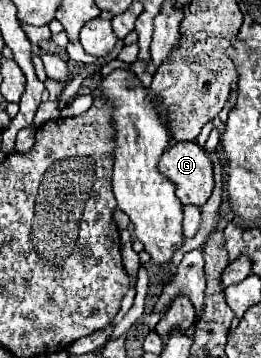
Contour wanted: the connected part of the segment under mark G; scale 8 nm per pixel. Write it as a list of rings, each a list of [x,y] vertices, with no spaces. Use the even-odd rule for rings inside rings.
[[[195,142],[173,144],[159,160],[157,170],[177,186],[183,204],[203,206],[213,190],[213,164],[205,150]]]

